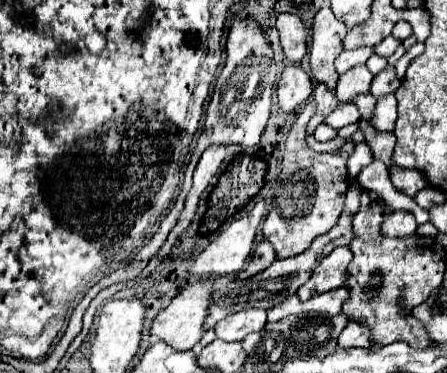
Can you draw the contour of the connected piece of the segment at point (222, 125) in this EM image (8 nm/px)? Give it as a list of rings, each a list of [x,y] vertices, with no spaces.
[[[234,18],[226,42],[226,64],[216,80],[212,100],[206,112],[206,124],[192,154],[190,168],[208,144],[244,144],[254,146],[266,128],[270,116],[270,92],[276,78],[276,62],[272,46],[264,36],[264,28],[252,18]]]

